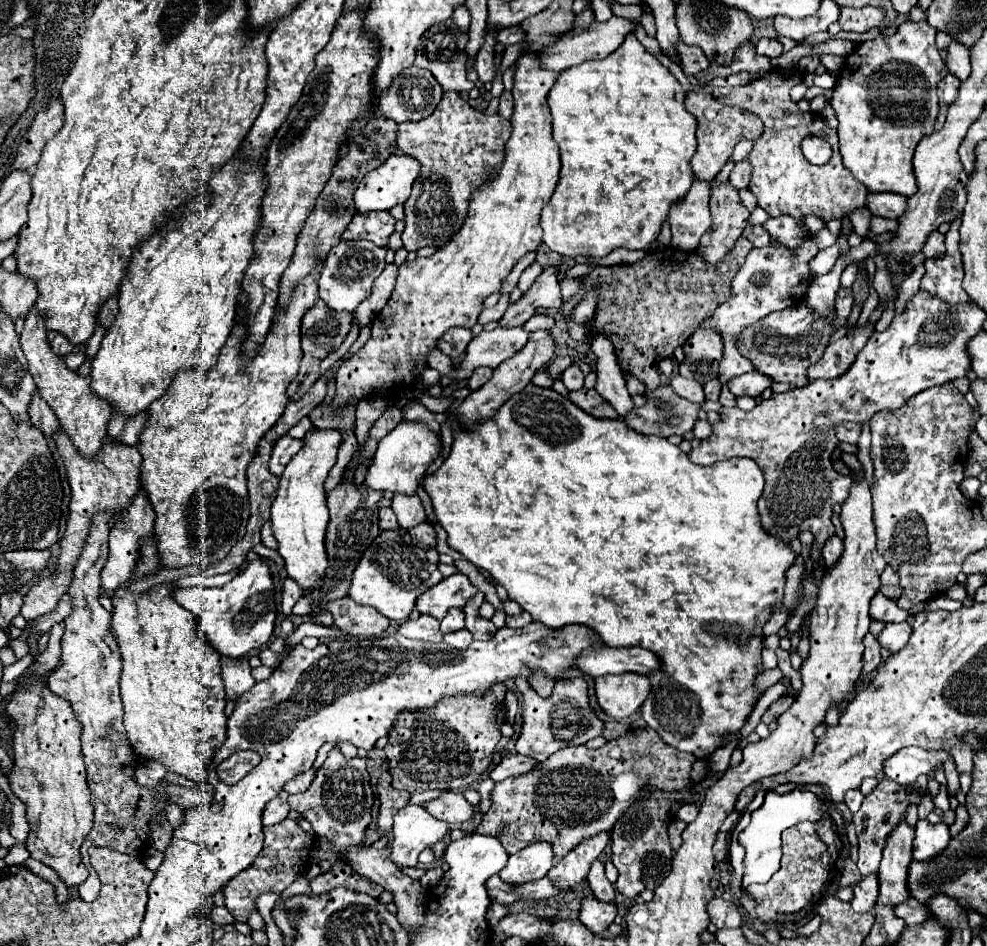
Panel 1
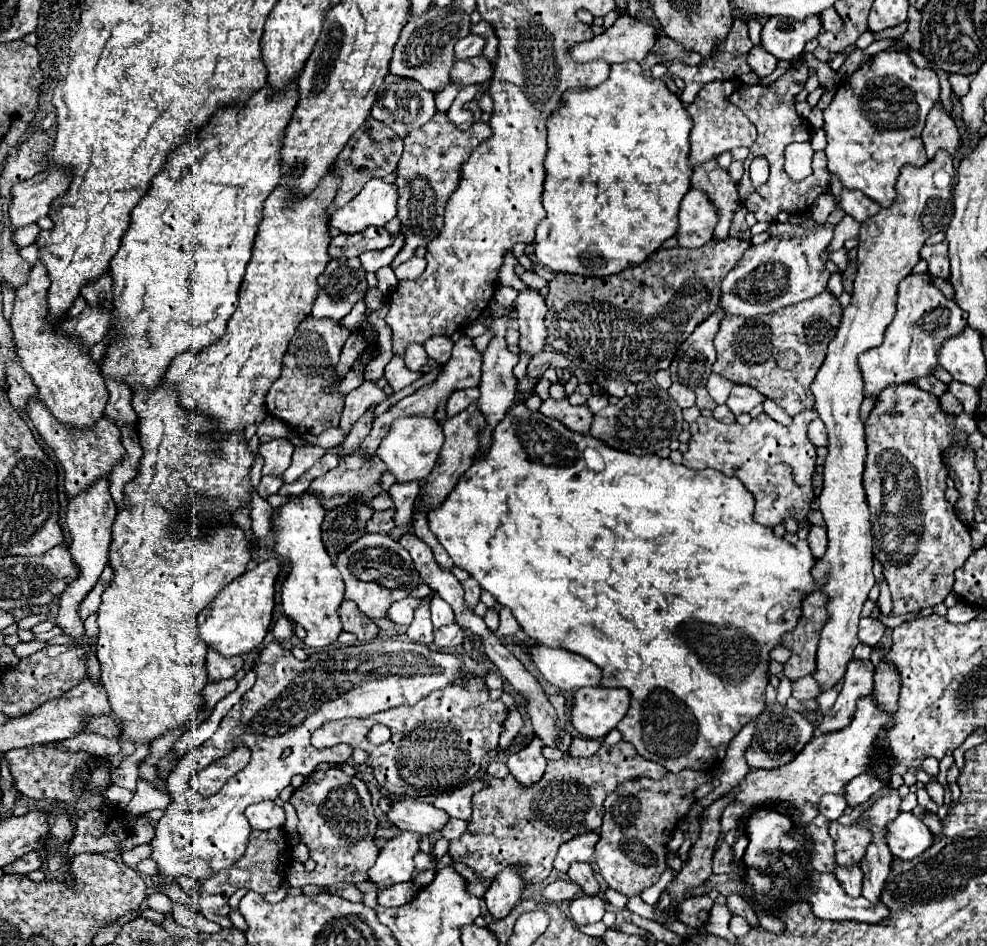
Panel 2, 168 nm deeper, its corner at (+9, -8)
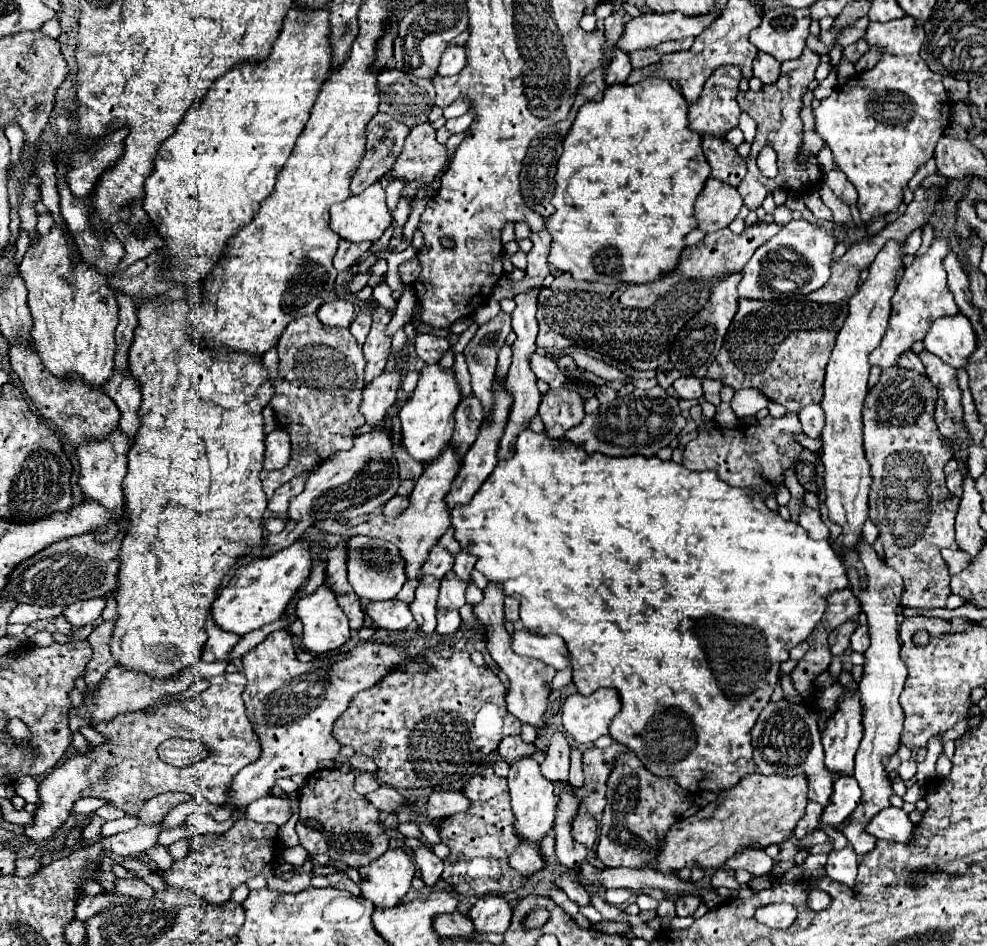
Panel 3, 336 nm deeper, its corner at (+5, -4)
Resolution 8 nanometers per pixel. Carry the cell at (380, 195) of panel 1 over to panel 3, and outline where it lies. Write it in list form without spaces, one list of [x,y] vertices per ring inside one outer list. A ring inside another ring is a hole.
[[[380,182],[330,208],[330,228],[348,242],[378,242],[390,222],[392,214]]]

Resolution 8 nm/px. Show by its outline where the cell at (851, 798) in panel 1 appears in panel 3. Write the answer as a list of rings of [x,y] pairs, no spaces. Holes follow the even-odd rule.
[[[788,700],[768,704],[752,730],[752,746],[754,762],[760,774],[792,776],[792,770],[798,770],[798,774],[804,774],[808,778],[808,800],[820,802],[822,806],[824,802],[828,802],[828,794],[832,794],[834,776],[828,774],[824,766],[824,752],[820,744],[816,714],[808,706]]]

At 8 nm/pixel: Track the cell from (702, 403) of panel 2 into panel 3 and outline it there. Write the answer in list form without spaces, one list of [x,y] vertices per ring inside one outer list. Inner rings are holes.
[[[704,378],[702,380],[702,388],[704,388],[704,398],[708,400],[708,402],[712,402],[714,406],[718,406],[720,404],[720,390],[722,390],[722,382],[720,380],[708,380],[708,378]]]

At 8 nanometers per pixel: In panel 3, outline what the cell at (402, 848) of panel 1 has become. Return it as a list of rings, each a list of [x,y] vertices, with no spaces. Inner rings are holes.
[[[388,850],[372,864],[360,866],[362,898],[374,902],[374,908],[392,908],[402,902],[414,878],[414,862],[402,850]]]

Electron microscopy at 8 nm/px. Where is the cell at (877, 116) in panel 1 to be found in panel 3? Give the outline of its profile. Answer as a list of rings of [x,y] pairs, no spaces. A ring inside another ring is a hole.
[[[904,16],[900,20],[884,23],[870,22],[864,40],[870,46],[882,48],[882,60],[878,60],[872,70],[856,74],[846,84],[836,86],[836,90],[828,98],[824,98],[818,108],[814,108],[814,116],[816,132],[832,150],[838,168],[856,186],[860,216],[862,222],[868,224],[876,216],[896,212],[902,204],[902,188],[916,174],[916,170],[932,158],[936,142],[950,124],[950,100],[942,84],[942,76],[932,72],[928,64],[920,58],[924,29],[914,26],[912,18]]]

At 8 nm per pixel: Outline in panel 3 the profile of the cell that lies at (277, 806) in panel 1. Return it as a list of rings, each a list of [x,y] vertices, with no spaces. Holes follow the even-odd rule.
[[[266,796],[266,798],[258,798],[252,804],[248,804],[246,810],[246,818],[254,820],[254,822],[270,822],[276,826],[284,826],[290,820],[292,812],[290,812],[290,804],[288,800],[282,796]]]

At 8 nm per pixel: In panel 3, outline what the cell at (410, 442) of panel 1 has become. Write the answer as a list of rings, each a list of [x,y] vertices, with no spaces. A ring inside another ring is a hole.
[[[426,364],[418,374],[416,388],[400,410],[400,420],[406,452],[416,460],[426,462],[440,456],[440,452],[448,446],[454,432],[454,410],[462,400],[462,392],[454,378],[454,368],[446,370],[438,364]]]

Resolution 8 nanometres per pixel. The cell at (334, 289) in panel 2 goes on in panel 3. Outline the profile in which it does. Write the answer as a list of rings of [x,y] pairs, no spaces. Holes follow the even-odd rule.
[[[338,294],[338,298],[330,304],[324,304],[318,310],[318,318],[324,326],[336,326],[336,328],[348,328],[352,324],[354,306],[348,302],[344,294]]]

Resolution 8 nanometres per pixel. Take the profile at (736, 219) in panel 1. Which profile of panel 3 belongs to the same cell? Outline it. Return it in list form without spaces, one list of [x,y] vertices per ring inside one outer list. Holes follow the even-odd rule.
[[[714,134],[702,136],[702,148],[712,168],[712,178],[738,186],[746,174],[746,162],[736,152],[736,148],[728,140],[724,140],[724,136]]]

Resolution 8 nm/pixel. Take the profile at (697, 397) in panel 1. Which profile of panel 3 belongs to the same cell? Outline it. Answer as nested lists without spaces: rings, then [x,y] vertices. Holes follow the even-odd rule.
[[[682,376],[674,384],[674,390],[684,400],[698,400],[702,396],[702,380],[694,376]]]

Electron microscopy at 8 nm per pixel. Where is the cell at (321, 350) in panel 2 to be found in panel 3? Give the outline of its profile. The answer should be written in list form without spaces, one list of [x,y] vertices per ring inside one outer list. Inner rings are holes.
[[[316,314],[300,316],[284,328],[278,342],[278,356],[278,376],[274,380],[276,396],[270,406],[274,408],[280,428],[290,434],[292,456],[286,468],[278,472],[260,472],[262,490],[268,498],[294,476],[312,472],[334,454],[350,450],[354,446],[354,432],[366,424],[360,414],[362,390],[366,386],[366,358],[350,330],[324,326],[318,322]]]

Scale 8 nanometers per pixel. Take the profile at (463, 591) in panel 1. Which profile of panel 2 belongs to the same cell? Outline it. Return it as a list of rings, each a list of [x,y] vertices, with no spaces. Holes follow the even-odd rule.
[[[404,598],[404,600],[400,600],[400,602],[394,602],[392,606],[390,606],[390,610],[388,610],[388,618],[392,620],[392,622],[396,622],[396,624],[404,624],[404,626],[408,626],[410,622],[412,622],[412,618],[414,618],[414,610],[420,606],[420,604],[424,604],[424,598]]]

